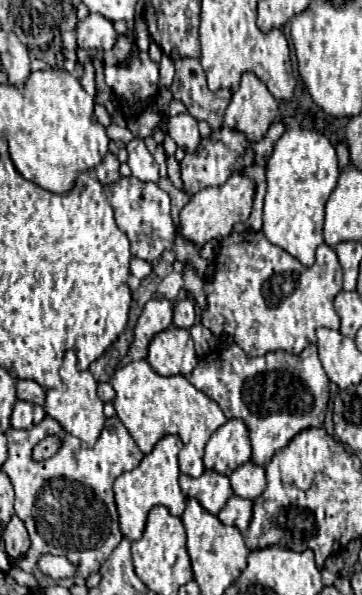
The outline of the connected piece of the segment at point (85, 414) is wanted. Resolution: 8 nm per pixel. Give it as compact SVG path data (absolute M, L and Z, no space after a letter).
M70 349L66 351L64 355L64 361L62 361L62 369L60 369L60 377L62 377L62 387L58 389L48 389L46 391L46 403L44 403L44 409L50 417L54 417L56 421L60 421L60 425L76 435L78 439L84 441L84 445L92 447L98 437L100 437L100 431L104 427L104 421L106 421L106 415L104 415L104 403L100 401L100 397L96 395L96 379L92 377L90 371L80 371L78 365L76 365L76 353Z

